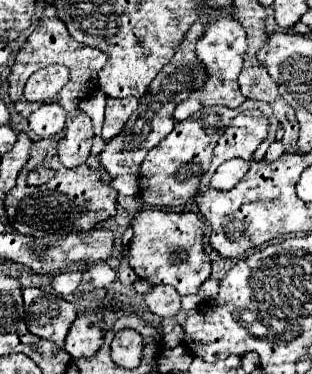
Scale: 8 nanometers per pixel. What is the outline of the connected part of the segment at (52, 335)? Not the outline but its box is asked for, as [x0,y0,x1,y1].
[22,288,76,348]

